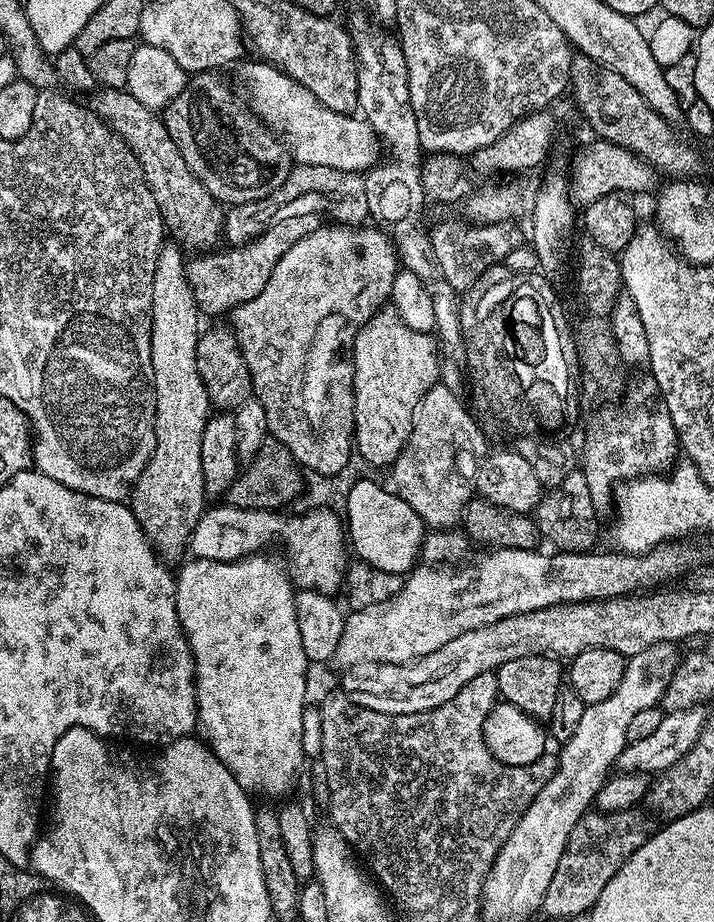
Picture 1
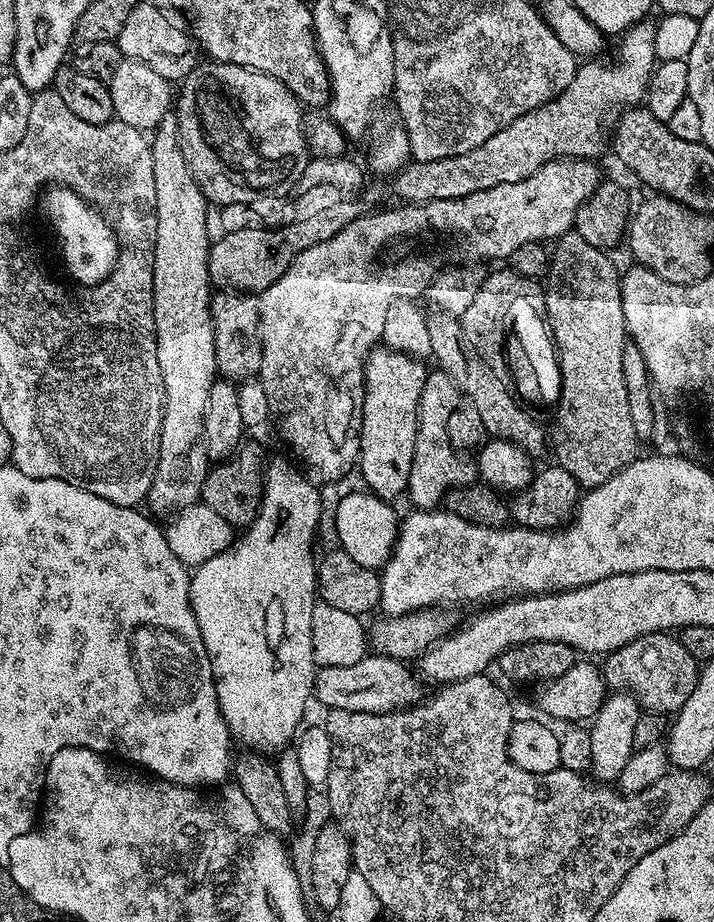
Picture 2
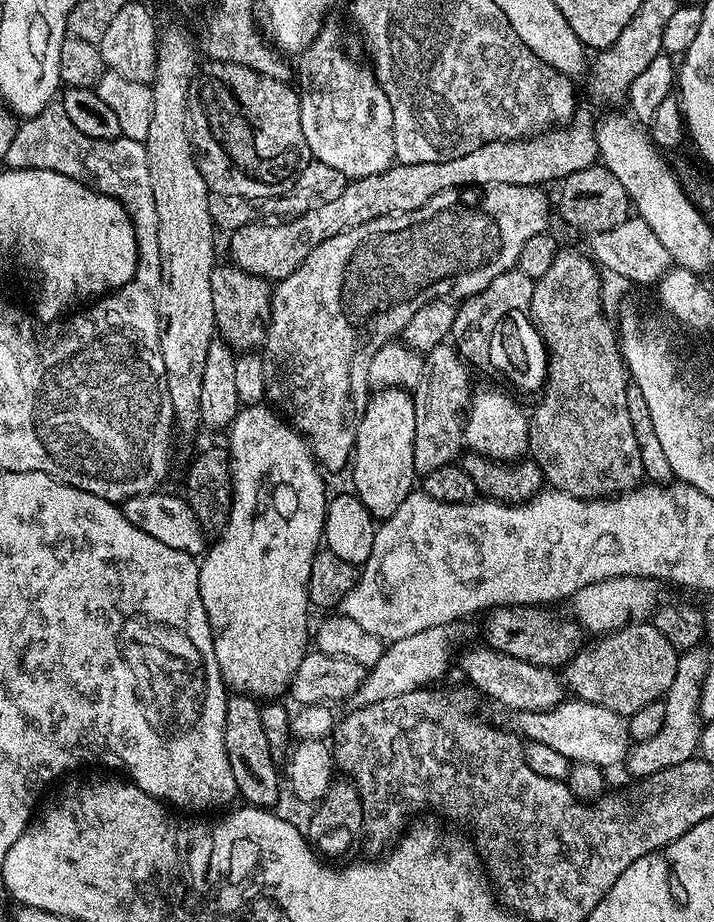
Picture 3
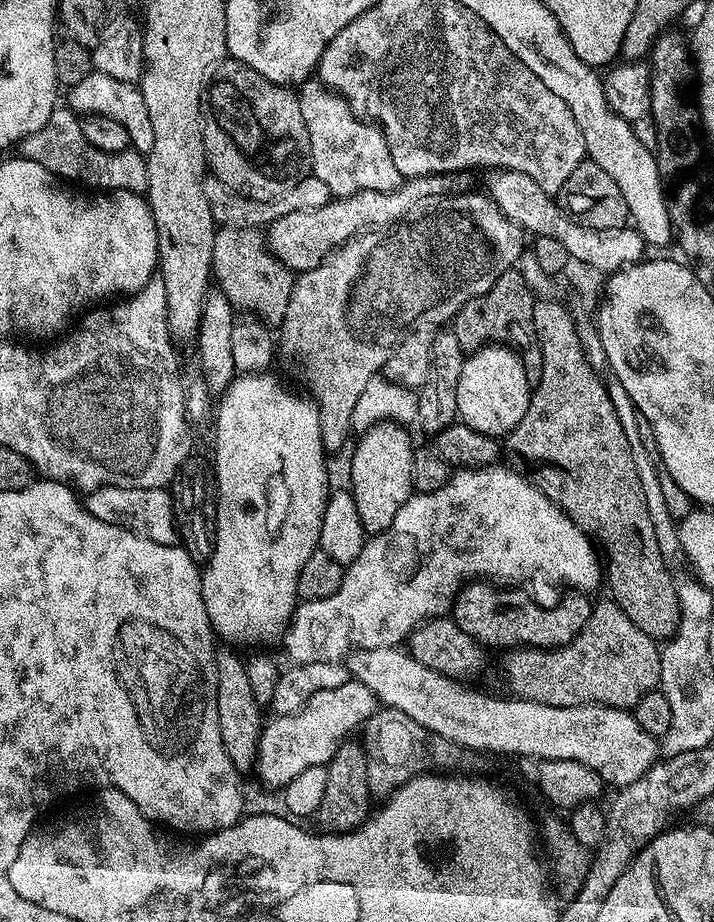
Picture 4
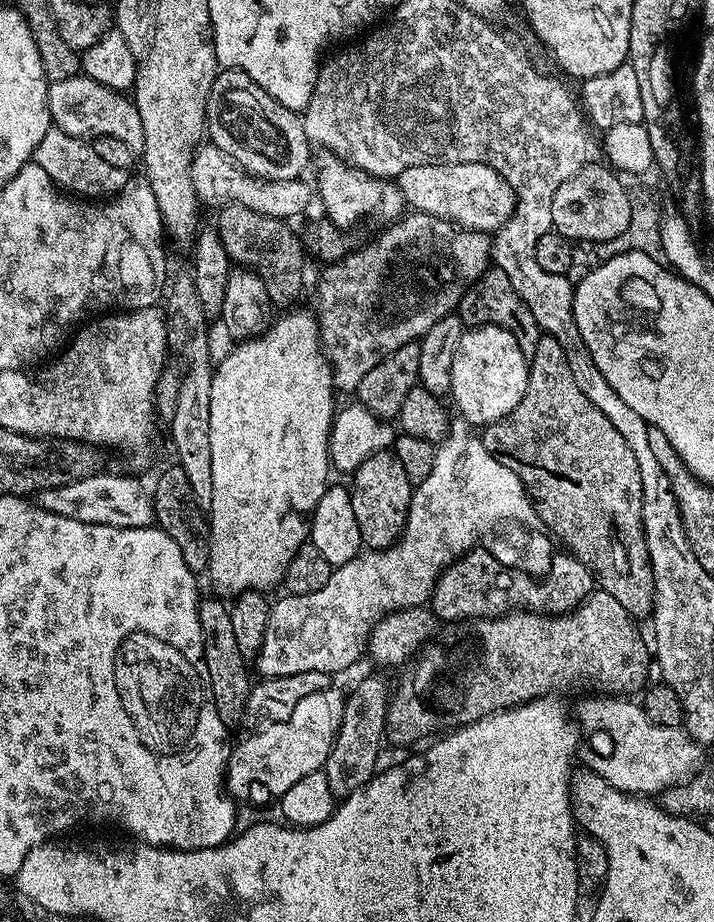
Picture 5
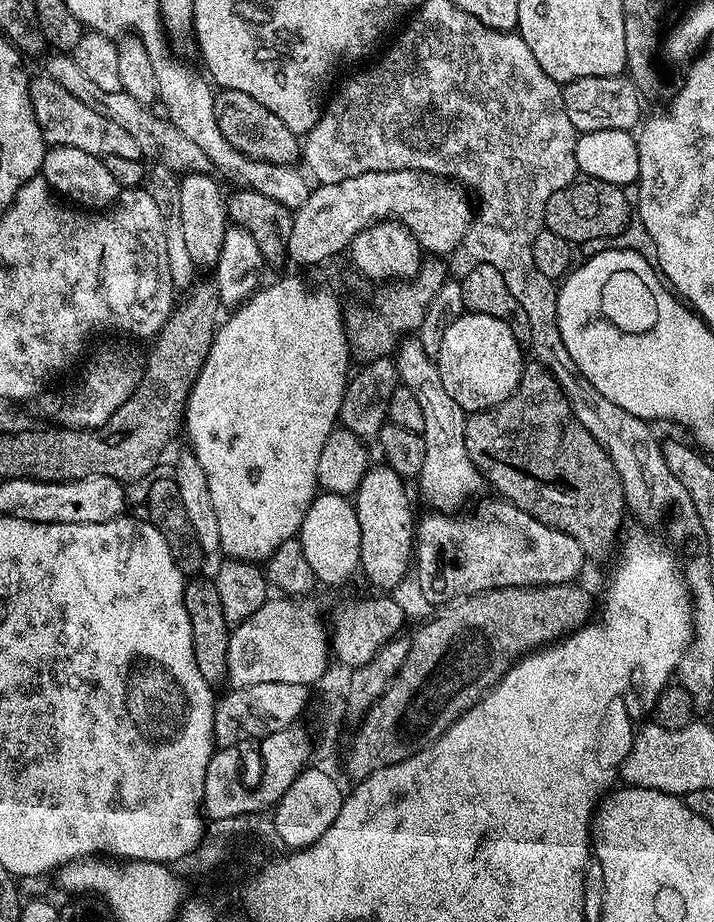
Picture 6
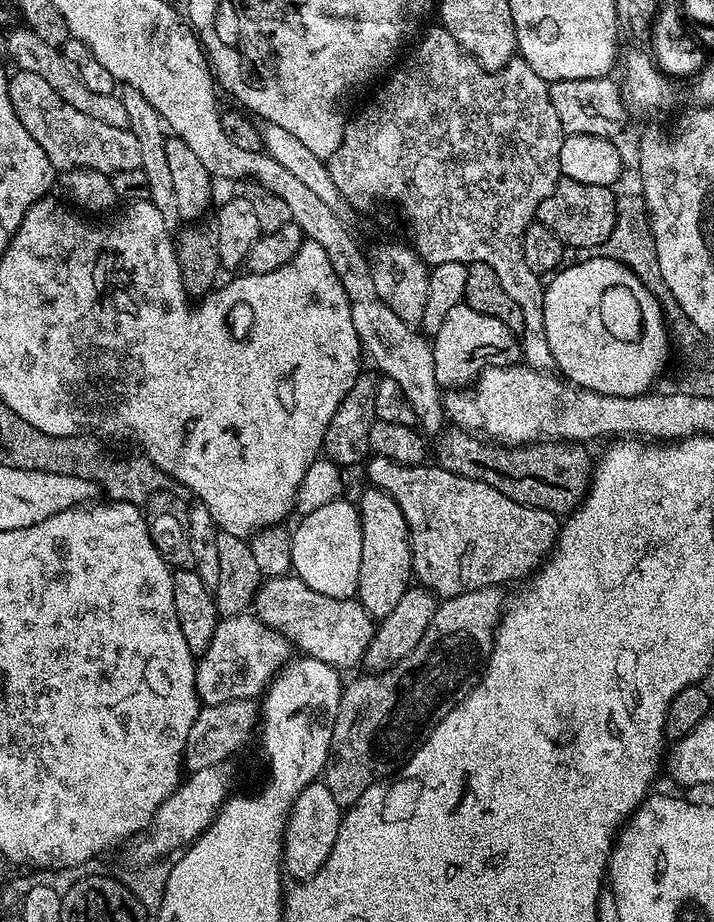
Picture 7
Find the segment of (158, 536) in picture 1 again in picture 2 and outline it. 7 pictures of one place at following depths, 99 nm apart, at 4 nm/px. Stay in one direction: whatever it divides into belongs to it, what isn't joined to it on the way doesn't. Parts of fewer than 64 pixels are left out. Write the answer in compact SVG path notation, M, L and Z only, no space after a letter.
M166 115L158 122L151 133L150 143L158 222L154 246L153 316L165 400L164 421L160 427L160 457L156 459L146 504L153 508L153 513L172 514L200 500L200 491L210 467L202 430L208 391L218 378L212 326L214 288L208 278L210 201L186 166L175 115Z

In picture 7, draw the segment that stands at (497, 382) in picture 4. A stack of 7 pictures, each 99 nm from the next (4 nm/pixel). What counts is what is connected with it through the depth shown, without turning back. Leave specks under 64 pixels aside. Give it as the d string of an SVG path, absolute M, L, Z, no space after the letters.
M466 303L454 306L444 316L431 346L434 354L434 374L444 390L471 385L487 368L507 368L515 365L522 356L517 333L511 332L498 319L478 313Z

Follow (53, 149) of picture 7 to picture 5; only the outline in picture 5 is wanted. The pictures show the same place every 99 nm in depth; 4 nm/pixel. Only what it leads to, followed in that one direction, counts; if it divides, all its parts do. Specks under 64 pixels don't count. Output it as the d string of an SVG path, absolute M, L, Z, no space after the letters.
M81 74L51 81L48 85L48 109L53 125L68 135L79 136L85 141L109 136L118 139L119 142L126 142L135 154L143 153L142 118L135 103L127 95L114 92L94 82L89 76Z

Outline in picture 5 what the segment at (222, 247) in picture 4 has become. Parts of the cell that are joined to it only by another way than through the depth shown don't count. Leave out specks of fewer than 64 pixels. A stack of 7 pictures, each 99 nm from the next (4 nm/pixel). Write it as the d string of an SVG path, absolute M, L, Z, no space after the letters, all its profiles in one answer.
M230 204L226 205L224 208L219 209L218 215L220 216L214 221L214 226L216 230L219 232L220 237L222 238L222 246L226 246L226 254L231 258L233 265L239 266L241 268L246 268L250 272L256 272L262 278L262 282L266 286L266 294L270 294L270 298L272 299L273 305L280 306L280 304L288 304L284 306L292 306L296 299L300 296L300 291L304 288L304 256L306 257L306 248L302 243L301 237L300 240L298 237L292 233L293 226L287 219L279 220L278 217L270 217L269 215L265 215L264 213L259 213L255 210L247 209L246 206L242 206L240 204Z

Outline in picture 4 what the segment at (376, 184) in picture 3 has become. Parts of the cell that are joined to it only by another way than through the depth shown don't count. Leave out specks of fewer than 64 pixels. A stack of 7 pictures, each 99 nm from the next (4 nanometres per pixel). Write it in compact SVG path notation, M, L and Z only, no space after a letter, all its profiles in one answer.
M448 174L414 176L405 179L404 183L393 192L362 190L358 194L329 199L316 209L295 210L293 213L283 214L267 225L268 249L287 268L292 269L293 273L309 272L311 268L321 264L329 252L335 252L340 245L354 239L361 232L387 229L429 198L451 193L452 180L453 177Z

